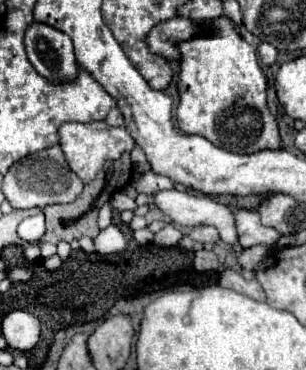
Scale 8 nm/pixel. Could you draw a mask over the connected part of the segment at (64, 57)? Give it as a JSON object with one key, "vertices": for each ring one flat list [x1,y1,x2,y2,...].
{"vertices":[[33,23,25,33,25,49,35,71,53,85,71,83,79,75,71,37,45,23]]}

